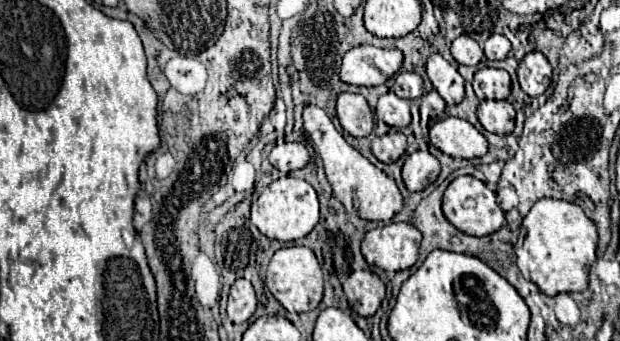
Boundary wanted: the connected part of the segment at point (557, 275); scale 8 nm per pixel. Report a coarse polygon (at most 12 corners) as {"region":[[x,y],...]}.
{"region":[[540,199],[520,225],[530,281],[584,291],[598,227],[580,205]]}

